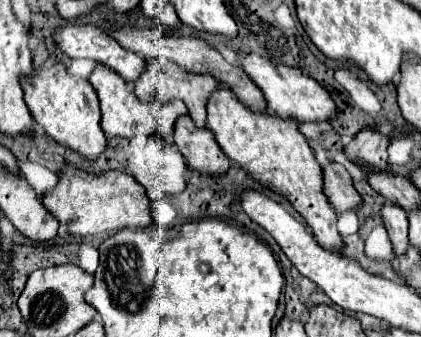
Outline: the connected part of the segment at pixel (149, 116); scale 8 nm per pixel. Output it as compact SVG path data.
M95 64L89 82L97 90L99 104L101 104L101 128L105 134L111 136L121 136L121 138L131 138L135 134L153 134L159 132L163 136L173 134L173 124L181 114L187 114L187 108L181 100L171 100L167 104L159 104L159 100L153 102L141 102L133 90L127 86L127 82L117 74L111 72L111 68L103 64Z

